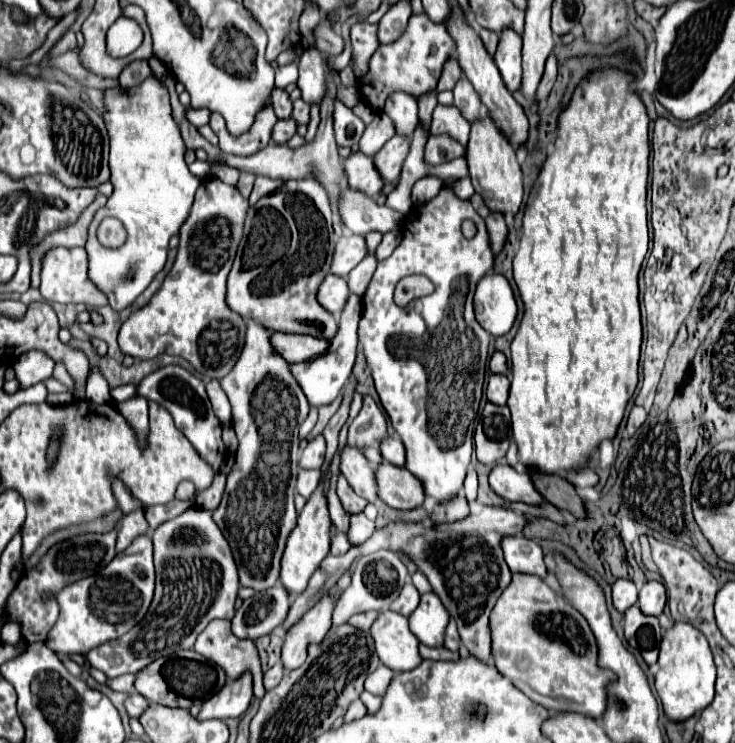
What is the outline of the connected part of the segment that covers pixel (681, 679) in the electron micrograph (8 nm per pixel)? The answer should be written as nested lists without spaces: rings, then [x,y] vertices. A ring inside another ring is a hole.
[[[674,623],[674,627],[668,629],[662,637],[658,665],[662,669],[656,673],[654,687],[662,701],[664,713],[670,721],[682,723],[712,703],[716,665],[714,665],[712,651],[708,647],[706,637],[696,627],[692,627],[688,623]]]

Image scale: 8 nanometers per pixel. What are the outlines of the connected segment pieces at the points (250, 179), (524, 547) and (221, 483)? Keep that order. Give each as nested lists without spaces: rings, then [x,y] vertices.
[[[240,171],[238,189],[240,189],[240,193],[242,193],[244,197],[248,197],[248,195],[250,195],[252,185],[254,185],[254,179],[256,179],[256,175],[252,175],[252,173],[248,173],[248,171]]]
[[[506,537],[502,541],[504,549],[504,559],[510,567],[512,573],[528,573],[528,575],[538,575],[546,577],[546,565],[544,565],[544,555],[542,549],[524,537]]]
[[[220,473],[220,475],[214,477],[214,481],[208,489],[198,493],[198,497],[196,497],[198,505],[204,507],[204,509],[212,509],[212,511],[218,509],[218,505],[222,501],[222,495],[224,495],[224,487],[226,487],[226,475]]]

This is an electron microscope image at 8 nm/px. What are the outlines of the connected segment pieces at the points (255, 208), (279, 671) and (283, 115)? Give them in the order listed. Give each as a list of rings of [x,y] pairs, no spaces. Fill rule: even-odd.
[[[286,183],[252,205],[252,217],[248,219],[252,233],[242,239],[228,275],[228,305],[242,317],[252,317],[272,331],[332,339],[338,321],[316,297],[320,283],[330,273],[336,245],[330,199],[324,189],[294,189],[296,183]]]
[[[276,663],[274,667],[270,667],[266,673],[264,673],[264,687],[266,691],[272,691],[284,677],[284,667],[282,663]]]
[[[276,87],[276,89],[272,91],[270,101],[272,101],[274,113],[276,113],[278,119],[288,119],[288,117],[292,115],[292,99],[290,99],[290,95],[288,95],[284,89],[278,89],[278,87]]]

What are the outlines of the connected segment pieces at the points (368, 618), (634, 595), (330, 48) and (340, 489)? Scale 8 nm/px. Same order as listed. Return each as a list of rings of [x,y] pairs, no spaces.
[[[368,611],[368,613],[360,613],[360,615],[350,617],[348,623],[354,625],[354,627],[358,627],[358,629],[362,629],[362,631],[368,631],[372,627],[372,623],[376,621],[376,617],[378,617],[376,611]]]
[[[618,579],[612,585],[612,603],[620,613],[624,613],[636,601],[638,601],[638,589],[632,579]]]
[[[322,19],[314,29],[312,29],[312,37],[314,37],[314,47],[320,51],[320,53],[328,53],[328,55],[340,55],[342,49],[344,49],[344,41],[340,37],[340,33],[334,29]]]
[[[338,473],[336,493],[338,493],[338,497],[340,497],[340,503],[342,503],[344,511],[350,513],[350,515],[354,515],[354,513],[362,513],[364,507],[368,505],[362,497],[358,497],[358,495],[352,491],[352,487],[348,485],[348,481],[346,481],[346,477],[344,477],[342,473]]]

